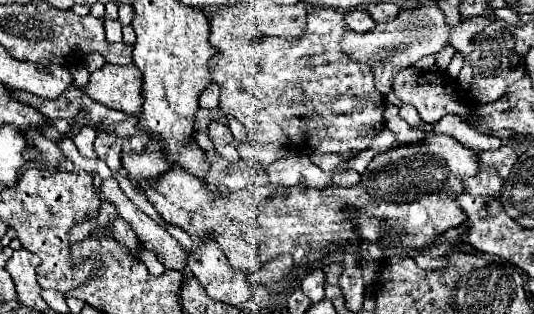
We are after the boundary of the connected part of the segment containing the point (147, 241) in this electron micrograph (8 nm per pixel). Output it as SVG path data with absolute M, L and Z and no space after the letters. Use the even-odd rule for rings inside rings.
M114 177L102 181L102 193L104 193L104 201L116 207L120 217L134 229L140 243L146 249L154 251L162 259L166 269L178 269L178 271L184 269L186 251L178 245L178 241L164 227L154 223L146 213L138 211L138 207L124 195L124 191L120 189Z

